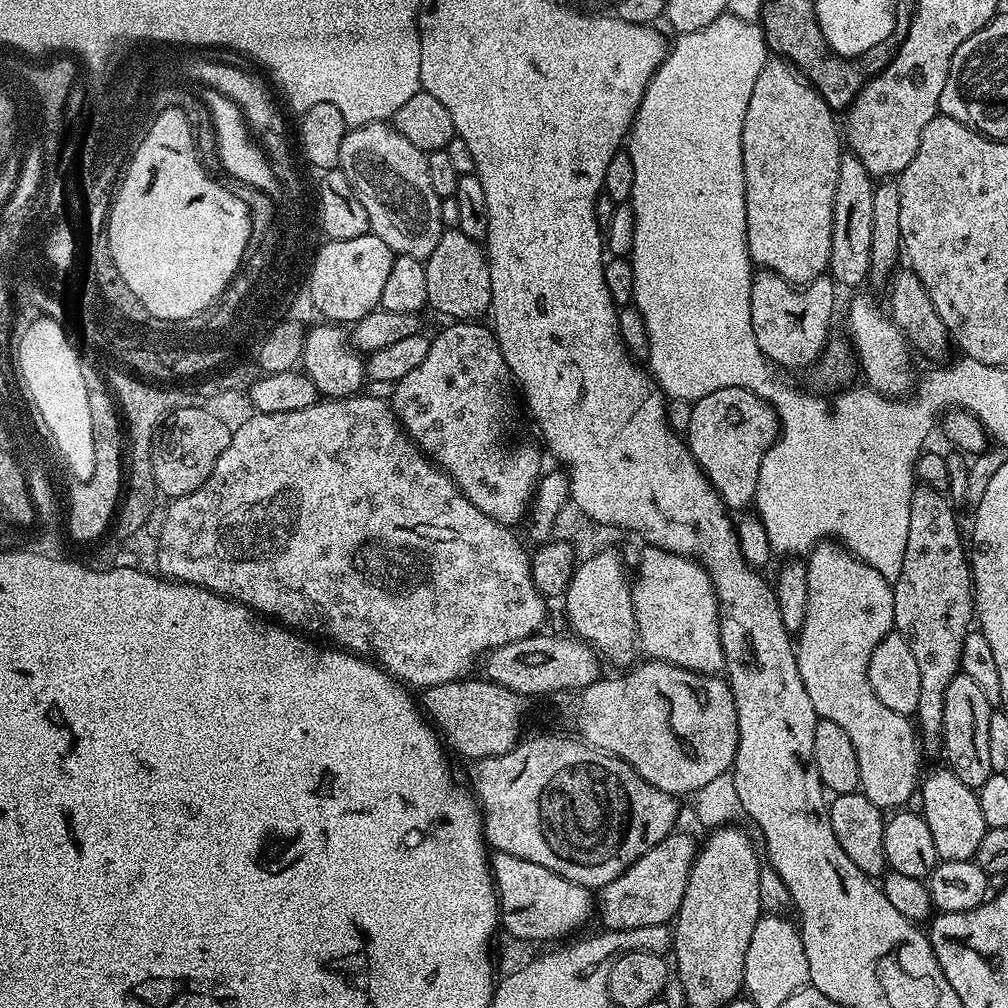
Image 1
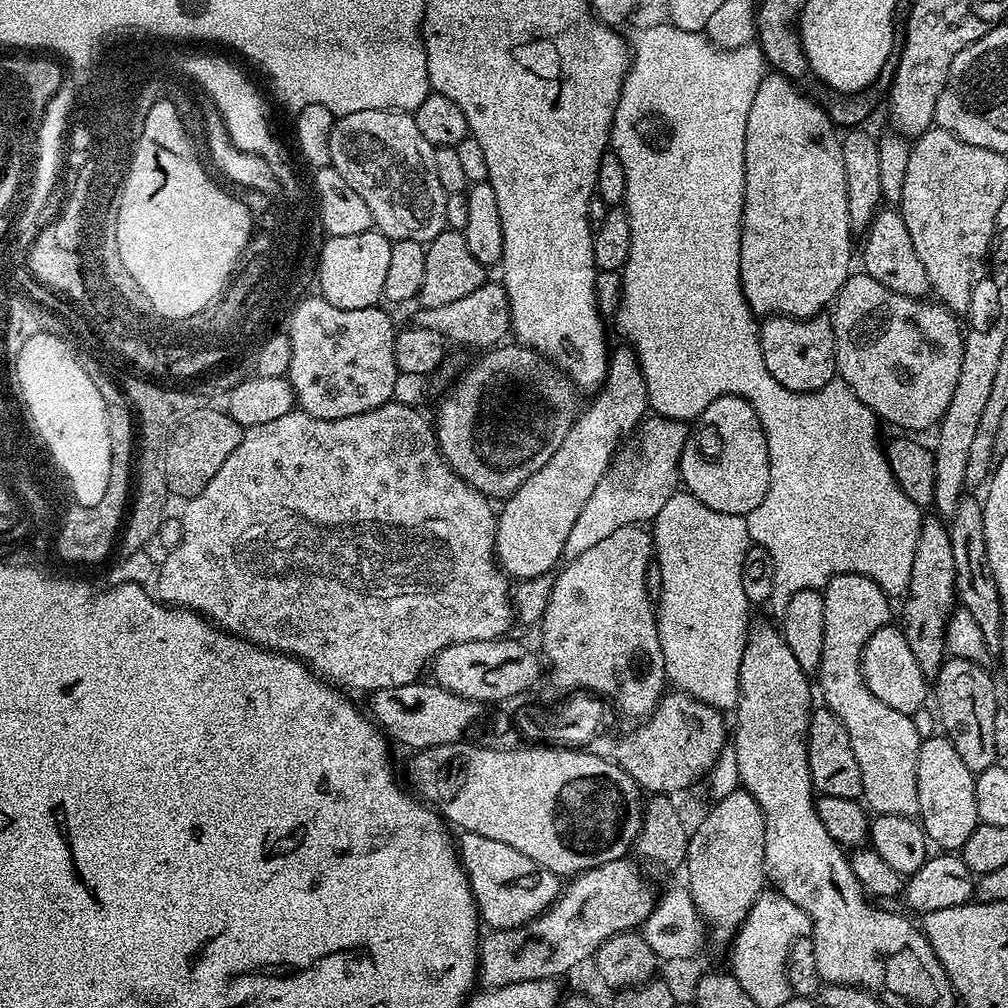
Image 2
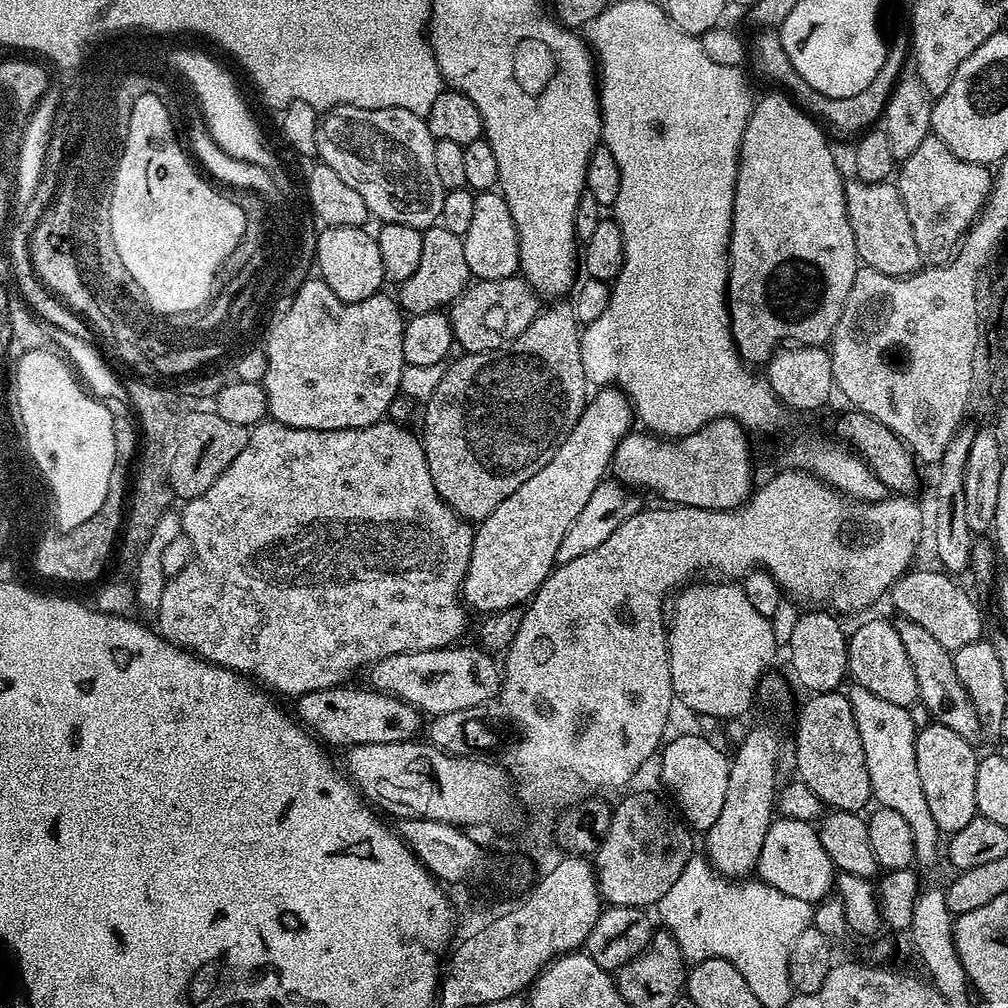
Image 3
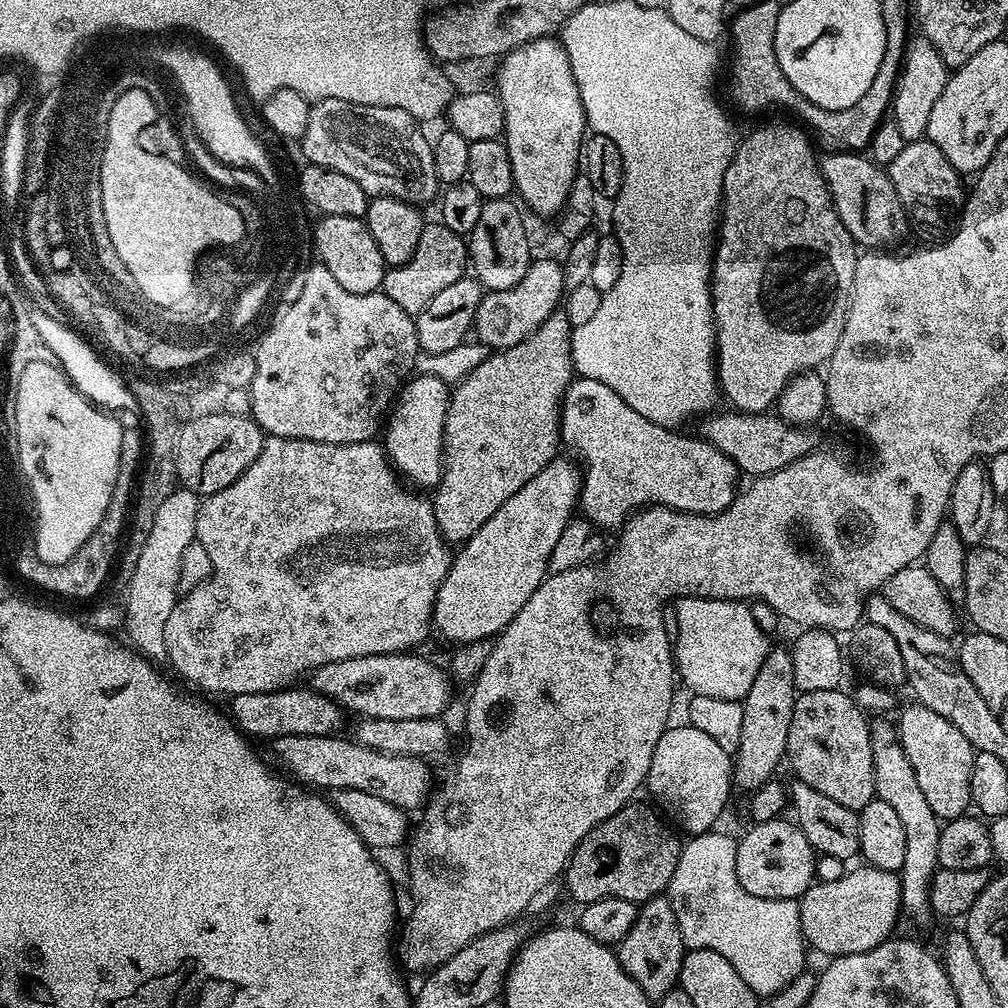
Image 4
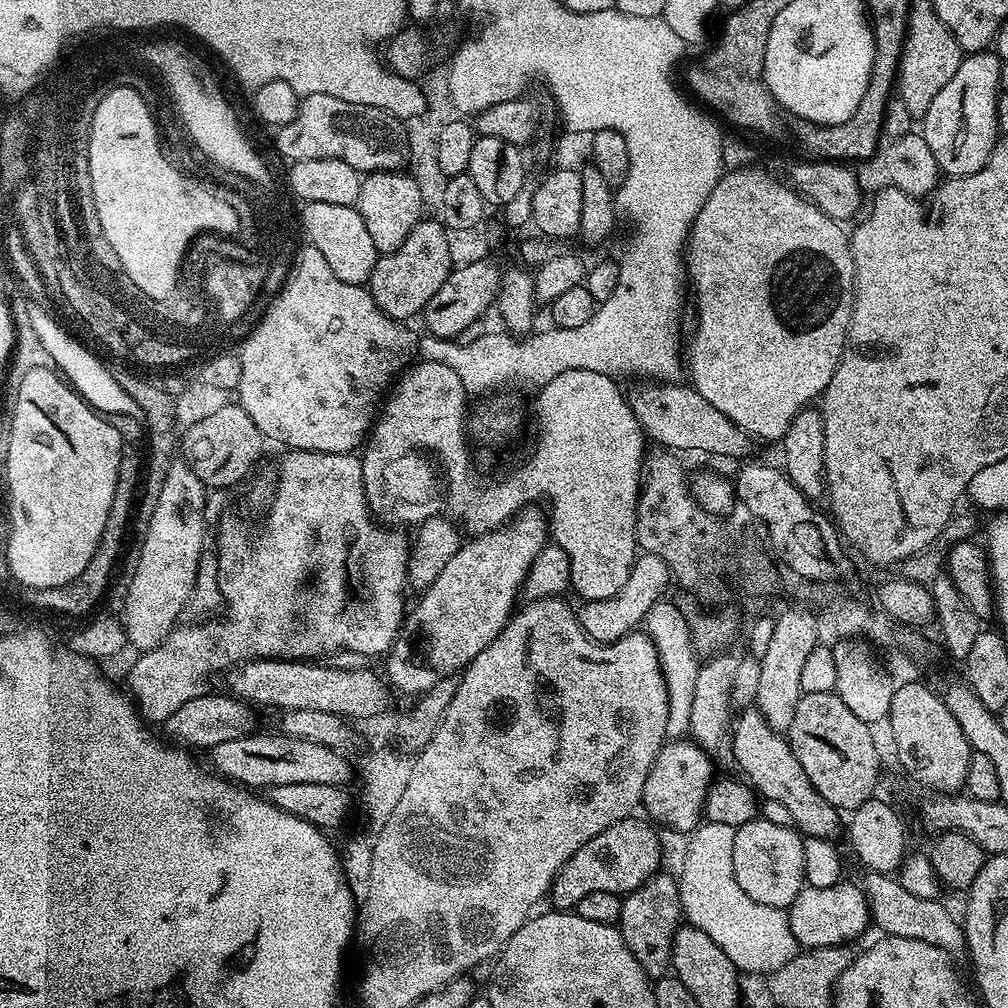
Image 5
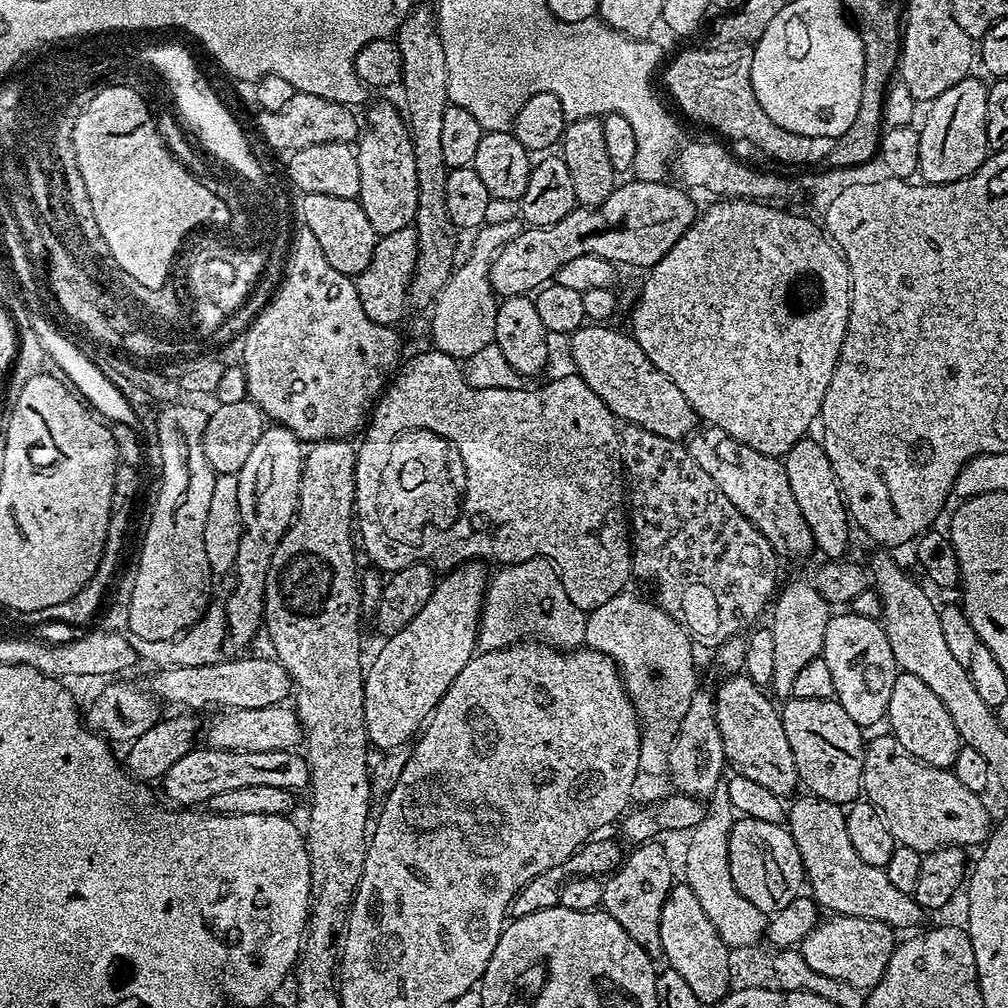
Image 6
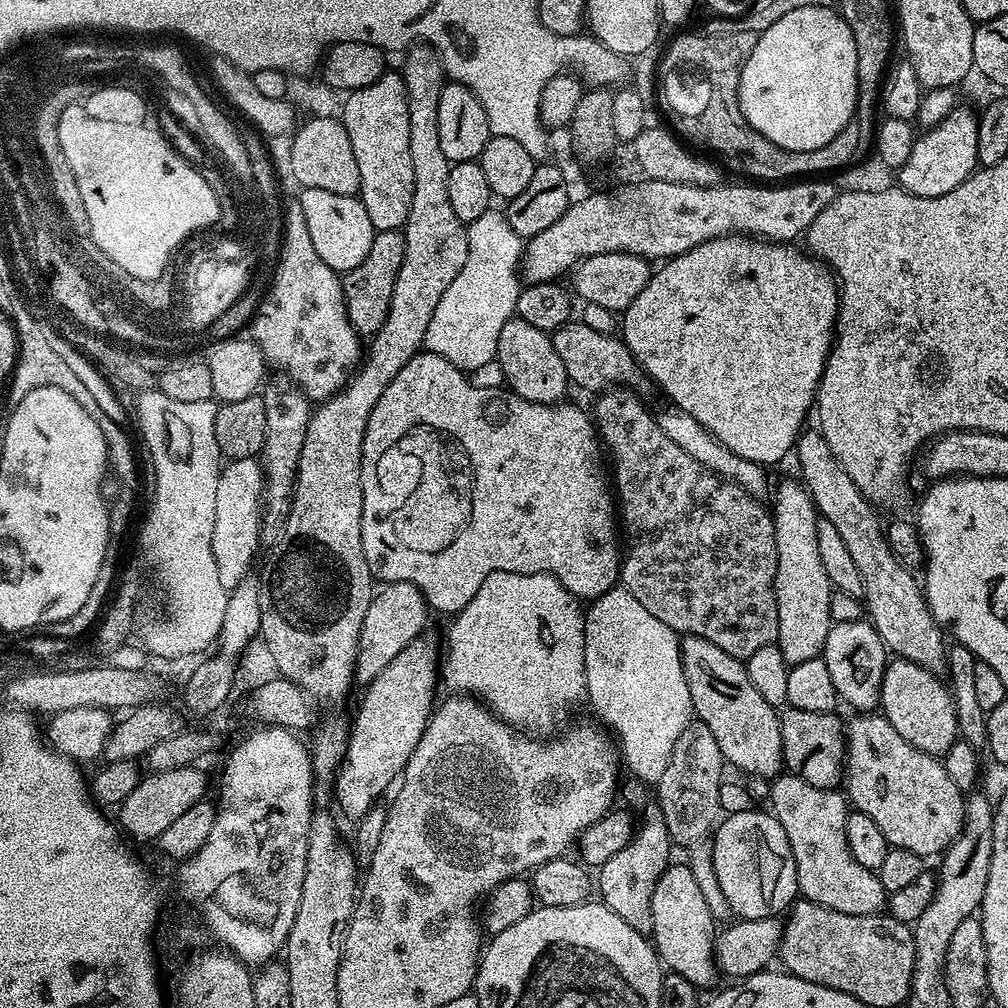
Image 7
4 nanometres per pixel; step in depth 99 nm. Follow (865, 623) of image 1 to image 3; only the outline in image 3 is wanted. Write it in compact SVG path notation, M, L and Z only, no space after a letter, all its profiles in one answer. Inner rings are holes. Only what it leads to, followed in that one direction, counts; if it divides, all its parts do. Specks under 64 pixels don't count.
M853 683L851 687L852 689L847 689L846 695L854 710L854 722L858 722L858 738L862 738L862 754L866 754L866 771L870 774L872 800L881 808L889 808L902 814L902 818L910 822L910 834L914 834L915 863L928 868L939 856L941 859L942 833L938 822L934 822L934 818L930 815L930 805L926 802L926 794L922 794L922 782L918 782L918 762L916 761L918 724L912 721L913 713L909 709L894 706L894 702L886 702L878 698L878 694L870 694L870 690L866 690L858 683Z

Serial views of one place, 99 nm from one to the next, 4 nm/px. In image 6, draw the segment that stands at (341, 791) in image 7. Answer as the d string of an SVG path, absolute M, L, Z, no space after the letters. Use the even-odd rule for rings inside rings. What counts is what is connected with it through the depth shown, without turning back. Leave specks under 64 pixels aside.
M469 562L441 575L426 606L422 606L422 610L418 610L418 614L414 614L414 618L410 618L410 622L402 630L391 633L385 639L388 641L381 646L380 653L373 658L372 664L370 660L364 674L364 713L368 739L373 749L403 749L425 727L428 717L432 715L446 690L450 690L450 682L458 678L462 666L466 666L466 662L477 655L476 634L480 630L480 609L484 606L490 581L490 572L484 568L487 567L483 563Z

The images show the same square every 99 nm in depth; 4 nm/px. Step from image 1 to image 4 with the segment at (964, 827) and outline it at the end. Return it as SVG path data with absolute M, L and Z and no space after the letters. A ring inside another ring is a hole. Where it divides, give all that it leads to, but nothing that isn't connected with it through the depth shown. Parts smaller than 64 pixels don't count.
M911 702L900 712L900 720L895 721L896 733L900 735L902 750L914 766L914 775L918 778L918 787L930 810L942 822L947 822L965 815L972 803L970 794L970 770L974 770L976 749L966 742L965 736L951 722L946 722L942 714L934 714L926 706Z

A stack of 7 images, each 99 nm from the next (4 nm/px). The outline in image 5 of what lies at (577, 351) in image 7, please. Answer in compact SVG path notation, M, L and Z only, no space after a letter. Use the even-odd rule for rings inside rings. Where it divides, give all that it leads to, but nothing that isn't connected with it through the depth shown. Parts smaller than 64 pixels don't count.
M644 382L635 383L636 385L627 393L628 404L634 410L635 417L638 418L639 424L643 427L645 435L652 439L666 450L679 452L702 452L704 454L712 454L714 456L724 456L726 458L743 459L750 450L751 437L747 432L741 430L736 423L731 422L730 418L722 414L720 410L714 409L714 406L707 402L698 394L691 385L680 382Z

